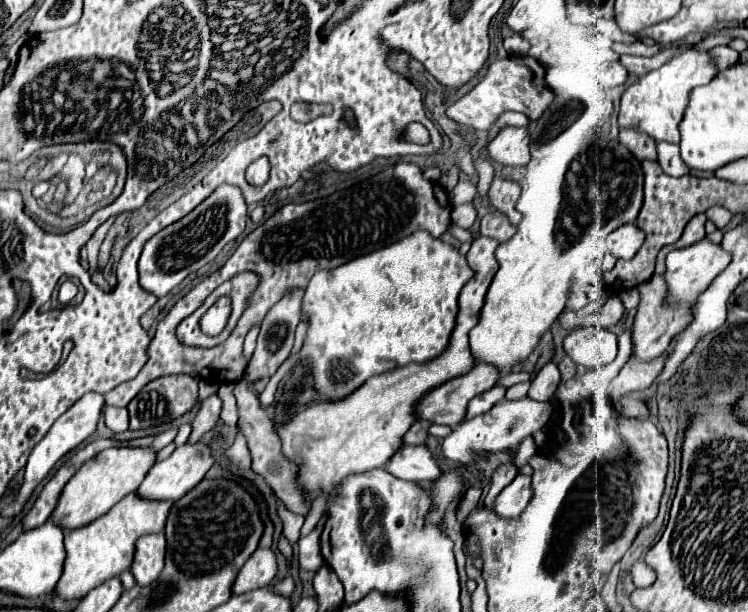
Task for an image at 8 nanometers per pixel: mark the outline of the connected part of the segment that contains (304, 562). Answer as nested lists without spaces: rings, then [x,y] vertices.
[[[313,529],[307,537],[299,539],[299,567],[303,571],[319,571],[323,557],[319,559],[319,531]]]

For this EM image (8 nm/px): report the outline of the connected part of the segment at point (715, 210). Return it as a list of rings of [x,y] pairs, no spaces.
[[[713,206],[705,214],[707,219],[712,221],[718,229],[723,229],[732,217],[731,212],[721,206]]]

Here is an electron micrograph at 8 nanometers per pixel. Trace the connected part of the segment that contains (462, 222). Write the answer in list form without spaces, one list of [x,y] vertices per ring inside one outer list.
[[[467,203],[467,205],[457,205],[457,207],[453,207],[453,211],[451,211],[451,219],[453,219],[459,227],[463,227],[463,229],[471,229],[471,225],[475,223],[475,217],[477,217],[477,213],[475,213],[475,207],[473,207],[471,203]]]

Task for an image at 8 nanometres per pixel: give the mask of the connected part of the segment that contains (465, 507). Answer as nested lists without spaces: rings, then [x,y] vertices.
[[[469,487],[469,489],[465,491],[465,495],[461,497],[461,501],[459,501],[459,507],[457,507],[457,521],[459,521],[461,525],[465,525],[465,517],[467,517],[473,509],[477,509],[479,503],[481,503],[481,489]]]

